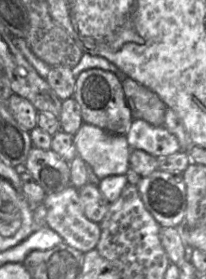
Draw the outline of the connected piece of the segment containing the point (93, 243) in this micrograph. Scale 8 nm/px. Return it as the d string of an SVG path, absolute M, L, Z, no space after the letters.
M69 185L59 193L46 195L43 203L47 210L46 226L57 232L64 243L83 254L96 249L101 235L100 226L86 217L78 189Z

